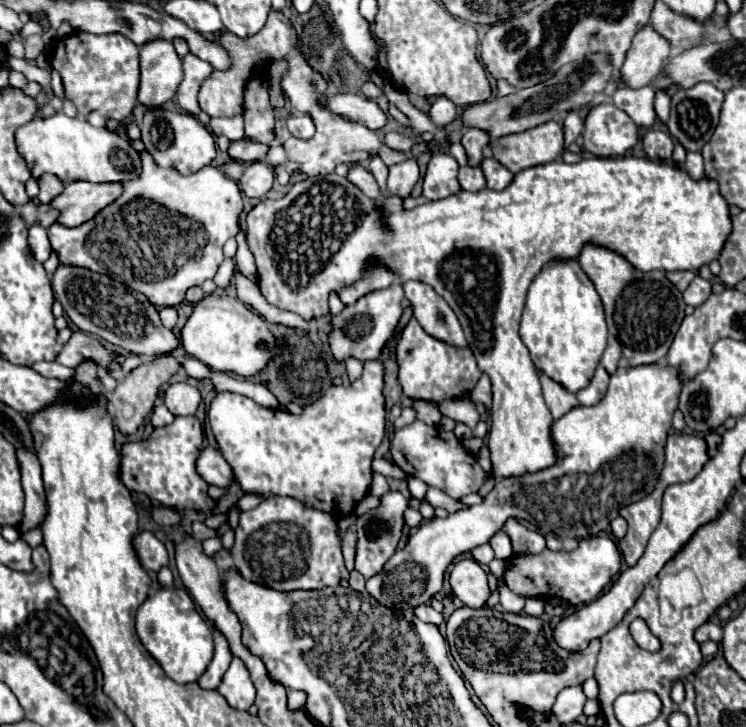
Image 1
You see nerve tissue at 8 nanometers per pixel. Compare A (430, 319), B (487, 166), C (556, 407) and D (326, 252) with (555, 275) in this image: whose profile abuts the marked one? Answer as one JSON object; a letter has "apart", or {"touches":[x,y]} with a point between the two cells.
{"A":"apart","B":"apart","C":{"touches":[556,381]},"D":{"touches":[525,303]}}

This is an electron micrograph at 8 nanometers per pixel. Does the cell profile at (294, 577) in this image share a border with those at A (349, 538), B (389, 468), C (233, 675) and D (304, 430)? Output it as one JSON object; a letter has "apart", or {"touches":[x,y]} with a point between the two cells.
{"A":{"touches":[342,556]},"B":"apart","C":"apart","D":{"touches":[303,505]}}

